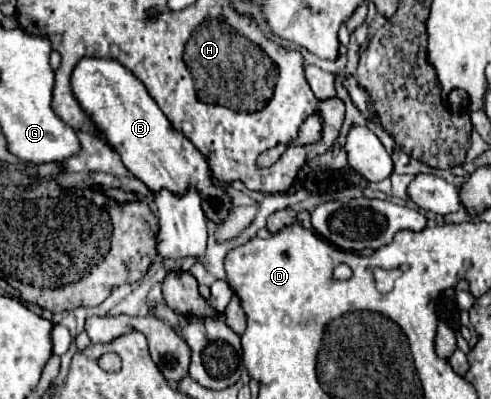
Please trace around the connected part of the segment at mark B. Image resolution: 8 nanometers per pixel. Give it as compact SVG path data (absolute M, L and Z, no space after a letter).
M85 57L73 71L71 87L85 113L121 155L123 165L151 191L159 193L161 189L167 189L173 195L183 197L193 187L201 195L201 209L209 221L221 225L229 217L231 197L223 187L213 183L215 177L207 157L167 121L163 111L149 97L145 85L131 71L117 61Z

